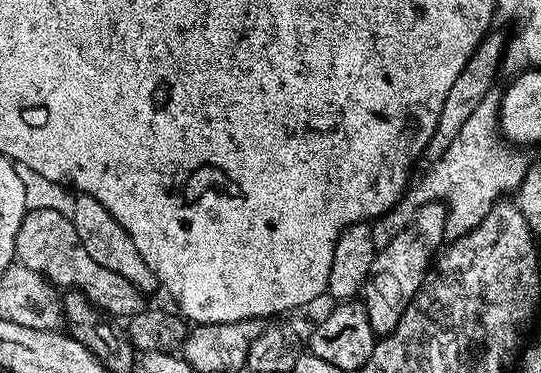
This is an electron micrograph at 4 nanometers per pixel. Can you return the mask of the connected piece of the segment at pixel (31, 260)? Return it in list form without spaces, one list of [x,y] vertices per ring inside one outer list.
[[[29,210],[18,228],[16,237],[16,257],[19,265],[38,272],[57,288],[83,290],[92,305],[109,319],[127,320],[133,318],[139,310],[145,309],[146,298],[130,280],[118,276],[118,272],[110,272],[110,268],[102,268],[102,264],[94,264],[94,259],[82,248],[82,240],[78,240],[78,232],[74,232],[71,218],[67,218],[54,210]]]

